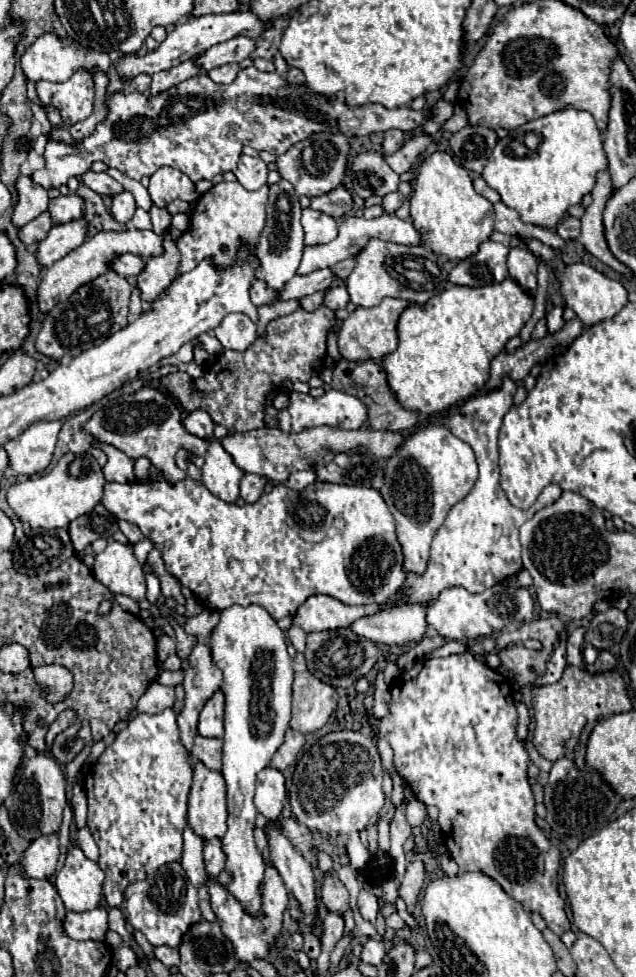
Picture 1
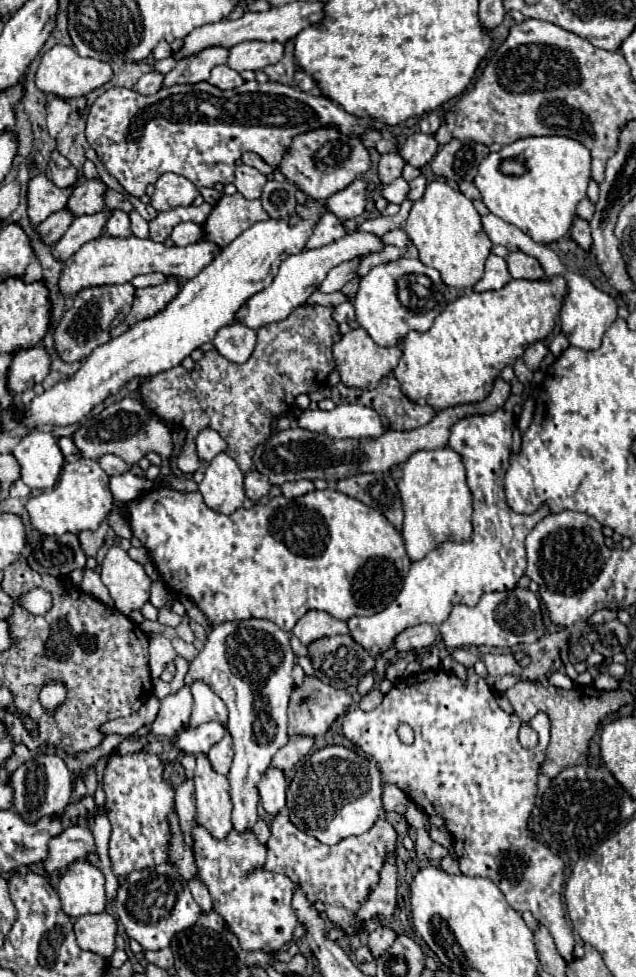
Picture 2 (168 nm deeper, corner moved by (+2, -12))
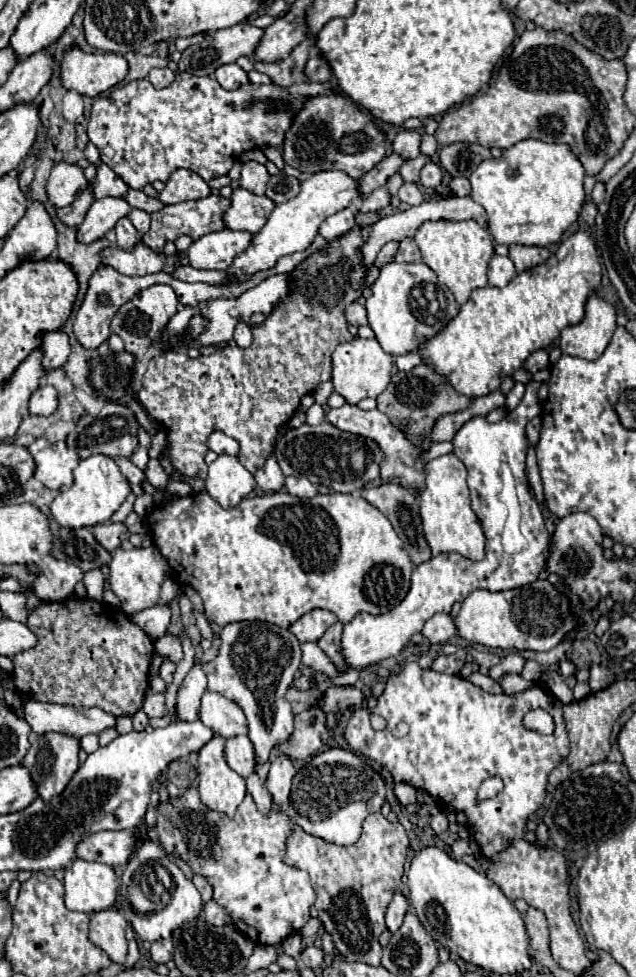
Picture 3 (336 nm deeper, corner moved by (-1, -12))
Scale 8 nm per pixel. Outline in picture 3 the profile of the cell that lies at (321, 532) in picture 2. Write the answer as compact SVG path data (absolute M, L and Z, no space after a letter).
M280 490L244 498L230 510L222 508L206 492L186 498L174 496L168 504L152 510L148 526L154 534L154 544L172 568L172 578L178 584L190 584L198 590L204 602L204 616L218 626L242 620L262 620L288 628L294 620L314 608L330 610L346 624L358 612L390 612L410 590L414 564L404 550L400 536L380 510L352 494L330 492L326 496L316 494L310 500L302 500Z

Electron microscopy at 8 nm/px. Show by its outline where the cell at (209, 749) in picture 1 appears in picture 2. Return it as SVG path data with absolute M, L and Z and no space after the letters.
M225 734L223 740L219 744L215 744L209 752L207 752L207 758L211 762L211 768L217 772L217 774L223 774L227 776L229 772L229 766L231 766L231 736Z

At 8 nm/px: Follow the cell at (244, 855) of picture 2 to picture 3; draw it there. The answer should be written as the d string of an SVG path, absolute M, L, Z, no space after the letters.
M188 788L176 798L166 798L158 802L154 810L158 820L154 828L144 824L134 830L90 834L78 844L76 858L108 866L126 866L142 842L154 840L168 854L176 852L192 872L210 882L216 904L228 912L232 924L254 944L280 944L290 934L300 932L310 920L316 892L304 870L284 862L286 840L294 824L282 810L272 808L268 814L260 814L252 796L246 794L236 808L236 816L228 818L202 804L198 788Z

